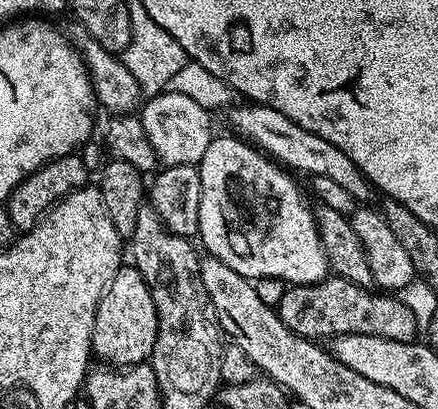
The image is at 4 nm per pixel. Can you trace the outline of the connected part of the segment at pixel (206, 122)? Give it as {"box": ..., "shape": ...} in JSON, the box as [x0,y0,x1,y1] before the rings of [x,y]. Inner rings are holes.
{"box":[139,92,215,166],"shape":[[[163,92],[150,96],[139,116],[143,131],[147,131],[147,139],[151,139],[151,147],[162,166],[200,166],[203,151],[207,151],[215,136],[210,110],[199,107],[199,103],[195,103],[195,99],[187,99],[187,95]]]}

